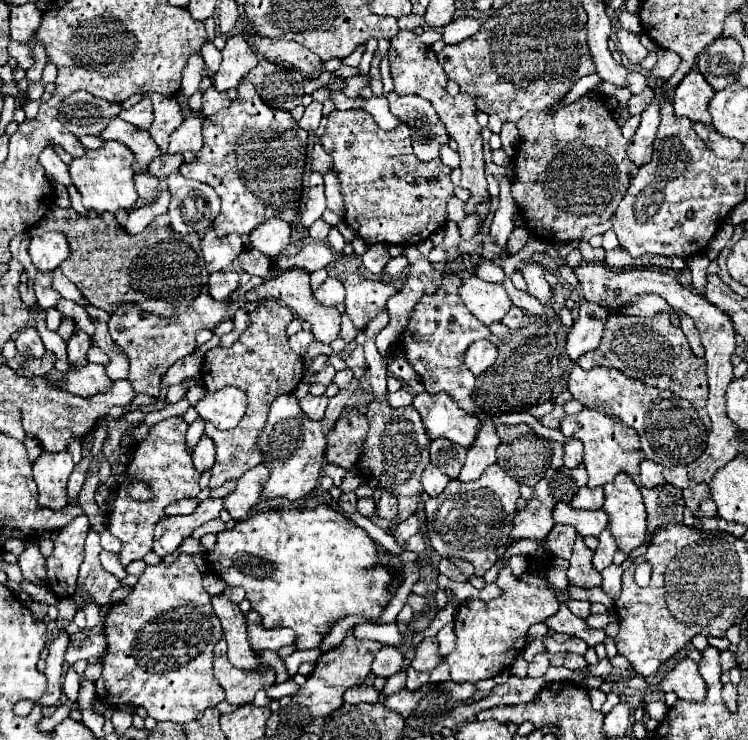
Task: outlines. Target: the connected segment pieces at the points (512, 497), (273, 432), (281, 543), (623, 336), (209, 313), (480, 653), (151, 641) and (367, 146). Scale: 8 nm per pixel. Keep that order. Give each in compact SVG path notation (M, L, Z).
M499 464L489 466L479 480L475 482L459 482L451 480L447 484L447 490L443 494L429 498L425 502L425 528L431 546L435 552L439 552L443 558L463 558L473 564L475 576L483 576L495 562L497 562L497 548L509 542L509 534L513 530L513 518L515 518L515 502L519 498L519 484L515 478L511 478Z
M353 378L347 390L341 390L337 396L331 398L327 414L323 420L311 420L303 414L303 410L297 404L297 398L293 394L283 394L273 400L269 408L269 420L263 428L261 436L261 450L265 454L263 462L271 466L271 478L267 480L267 488L263 490L263 500L267 498L289 498L299 500L305 494L309 494L317 478L321 476L321 464L323 464L323 452L325 452L325 434L335 426L337 418L343 412L343 406L347 406L349 396L359 388L359 380Z
M317 506L313 510L305 508L305 510L267 510L267 512L261 512L261 514L255 514L247 520L241 520L235 524L235 528L231 530L225 530L225 532L219 532L217 534L217 542L215 542L215 548L205 552L205 562L207 562L207 568L209 572L213 572L217 578L225 580L229 586L241 586L247 594L247 600L251 602L251 606L261 614L263 618L263 626L267 630L273 630L273 628L291 628L297 636L297 648L299 650L305 650L305 648L319 648L321 644L321 638L327 634L329 626L335 624L337 620L343 620L345 616L363 616L363 618L369 618L369 620L379 620L385 606L389 604L389 600L393 598L393 588L391 588L391 582L393 582L393 574L391 570L379 560L379 552L377 552L377 546L375 542L369 538L369 534L355 526L351 520L347 520L345 516L341 516L337 510L333 510L331 506Z
M617 314L609 316L601 344L591 354L585 354L583 360L577 364L581 368L593 368L593 366L605 366L605 368L617 368L625 376L635 378L647 386L671 390L673 394L689 400L697 414L701 416L703 424L709 428L711 420L705 410L707 400L707 374L705 374L705 358L699 358L691 352L689 344L685 342L685 336L669 322L667 314L657 314L653 318L639 318L639 316L627 316Z
M207 286L199 294L199 298L193 302L193 306L187 312L179 314L179 318L171 318L171 320L155 318L153 314L147 314L137 306L115 310L109 320L109 334L129 356L131 369L128 380L133 384L135 394L159 396L159 382L161 382L161 376L167 372L167 368L175 364L179 358L191 354L197 348L195 334L203 328L213 330L221 320L225 320L227 310L229 310L229 302L215 300L209 294Z
M501 568L497 584L503 590L499 598L489 602L469 600L457 608L455 614L455 650L445 658L449 664L450 678L456 683L475 683L493 678L511 666L511 662L523 652L527 644L527 630L531 624L543 622L559 608L555 592L547 588L535 588L519 578L511 578L511 570Z
M181 554L173 564L147 566L139 576L133 592L119 604L113 604L105 618L105 636L109 654L103 660L103 674L95 682L97 700L105 706L133 704L143 706L155 720L191 722L207 708L225 700L223 688L213 676L213 650L223 638L223 628L213 612L211 596L201 586L201 572L197 570L191 554Z
M335 110L327 116L321 142L325 152L333 156L333 166L339 172L345 196L345 222L365 242L415 246L445 228L447 200L455 196L449 178L451 168L441 160L421 162L413 154L407 124L385 132L365 110Z

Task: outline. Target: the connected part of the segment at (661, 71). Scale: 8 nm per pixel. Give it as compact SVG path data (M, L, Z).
M663 48L657 54L659 54L659 58L657 58L657 64L651 70L651 76L659 78L659 80L667 80L675 72L675 68L679 66L679 56L675 52L663 50Z

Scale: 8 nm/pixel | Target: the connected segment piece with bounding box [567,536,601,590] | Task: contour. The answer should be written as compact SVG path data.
M579 536L575 546L573 546L573 556L569 560L569 564L571 564L569 574L571 576L567 576L573 586L585 588L585 590L601 586L601 574L593 568L591 558L593 558L593 550L589 550Z

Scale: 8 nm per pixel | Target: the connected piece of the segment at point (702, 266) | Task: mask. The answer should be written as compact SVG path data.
M699 256L695 260L691 260L691 274L693 274L693 288L703 292L705 288L705 278L707 278L707 266L709 266L709 260L705 256Z

